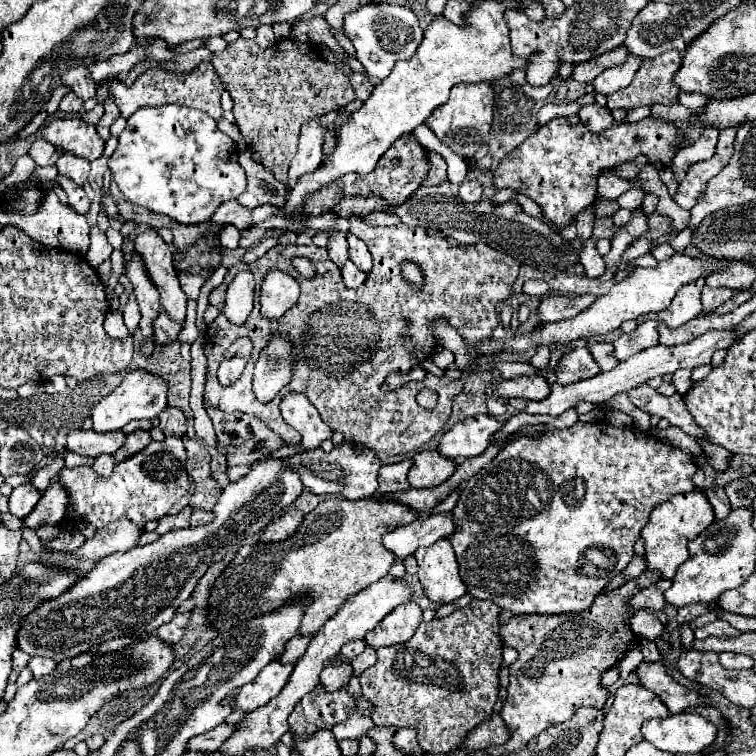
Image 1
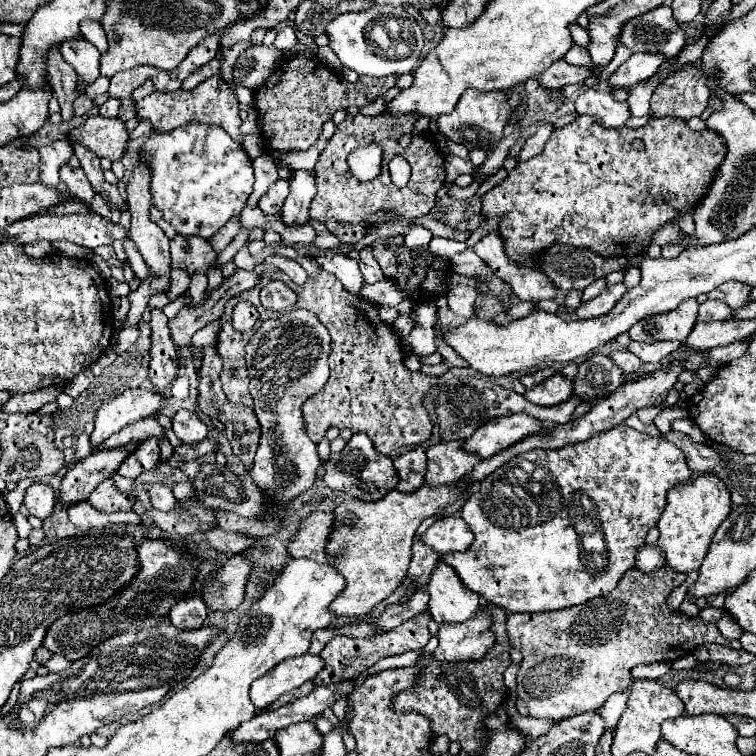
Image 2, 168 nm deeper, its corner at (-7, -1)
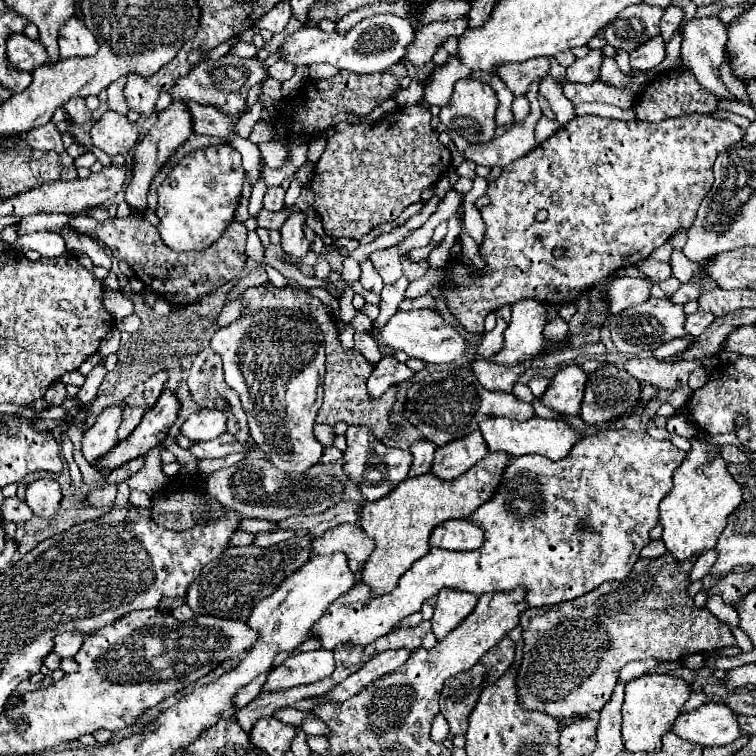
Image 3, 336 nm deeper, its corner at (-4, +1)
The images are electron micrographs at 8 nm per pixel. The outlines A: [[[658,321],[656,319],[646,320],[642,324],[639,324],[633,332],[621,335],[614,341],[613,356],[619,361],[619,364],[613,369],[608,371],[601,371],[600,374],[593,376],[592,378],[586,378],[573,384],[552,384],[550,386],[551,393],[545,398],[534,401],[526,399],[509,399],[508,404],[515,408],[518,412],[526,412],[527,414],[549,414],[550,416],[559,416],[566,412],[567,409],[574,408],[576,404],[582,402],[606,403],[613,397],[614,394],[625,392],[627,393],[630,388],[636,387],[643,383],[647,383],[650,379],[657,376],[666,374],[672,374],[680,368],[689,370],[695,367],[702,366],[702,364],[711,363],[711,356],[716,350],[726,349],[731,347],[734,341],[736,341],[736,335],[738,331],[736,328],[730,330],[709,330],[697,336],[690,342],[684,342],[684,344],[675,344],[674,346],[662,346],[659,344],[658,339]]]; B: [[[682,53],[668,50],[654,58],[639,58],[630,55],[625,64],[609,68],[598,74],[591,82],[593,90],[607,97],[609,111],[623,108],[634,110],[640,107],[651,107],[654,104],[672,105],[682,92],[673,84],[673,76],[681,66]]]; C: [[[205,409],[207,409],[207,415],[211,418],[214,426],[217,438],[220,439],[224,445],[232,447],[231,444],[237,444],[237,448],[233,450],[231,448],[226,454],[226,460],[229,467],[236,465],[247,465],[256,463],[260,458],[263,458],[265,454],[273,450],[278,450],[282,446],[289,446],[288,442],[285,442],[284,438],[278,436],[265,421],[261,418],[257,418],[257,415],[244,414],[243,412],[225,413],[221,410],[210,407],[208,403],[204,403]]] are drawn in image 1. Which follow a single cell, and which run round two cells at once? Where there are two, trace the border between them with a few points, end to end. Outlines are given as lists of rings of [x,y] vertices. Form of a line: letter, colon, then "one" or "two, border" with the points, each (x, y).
A: two, border (659, 344), (645, 347), (626, 359), (619, 361)
B: two, border (642, 59), (632, 80), (625, 87), (617, 89), (607, 97)
C: one

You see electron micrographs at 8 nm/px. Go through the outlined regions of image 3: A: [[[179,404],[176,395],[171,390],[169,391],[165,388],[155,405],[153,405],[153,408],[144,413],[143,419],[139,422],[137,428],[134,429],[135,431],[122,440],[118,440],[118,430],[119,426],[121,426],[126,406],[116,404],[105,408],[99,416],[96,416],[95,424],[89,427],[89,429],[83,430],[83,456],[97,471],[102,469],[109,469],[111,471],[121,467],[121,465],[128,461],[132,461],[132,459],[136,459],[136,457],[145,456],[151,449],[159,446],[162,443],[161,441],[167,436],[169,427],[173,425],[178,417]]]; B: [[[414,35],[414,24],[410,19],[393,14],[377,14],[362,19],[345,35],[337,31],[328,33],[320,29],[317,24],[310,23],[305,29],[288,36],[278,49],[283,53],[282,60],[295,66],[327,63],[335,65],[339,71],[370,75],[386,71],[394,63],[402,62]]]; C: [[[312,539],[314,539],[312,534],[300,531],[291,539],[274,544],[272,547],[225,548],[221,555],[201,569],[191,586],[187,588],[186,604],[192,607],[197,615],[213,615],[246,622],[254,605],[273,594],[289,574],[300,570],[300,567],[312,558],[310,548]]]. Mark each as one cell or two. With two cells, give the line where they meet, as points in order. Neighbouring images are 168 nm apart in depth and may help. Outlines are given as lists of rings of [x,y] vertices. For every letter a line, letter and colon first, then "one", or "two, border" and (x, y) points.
A: two, border (118, 440), (111, 449), (91, 464)
B: one
C: one

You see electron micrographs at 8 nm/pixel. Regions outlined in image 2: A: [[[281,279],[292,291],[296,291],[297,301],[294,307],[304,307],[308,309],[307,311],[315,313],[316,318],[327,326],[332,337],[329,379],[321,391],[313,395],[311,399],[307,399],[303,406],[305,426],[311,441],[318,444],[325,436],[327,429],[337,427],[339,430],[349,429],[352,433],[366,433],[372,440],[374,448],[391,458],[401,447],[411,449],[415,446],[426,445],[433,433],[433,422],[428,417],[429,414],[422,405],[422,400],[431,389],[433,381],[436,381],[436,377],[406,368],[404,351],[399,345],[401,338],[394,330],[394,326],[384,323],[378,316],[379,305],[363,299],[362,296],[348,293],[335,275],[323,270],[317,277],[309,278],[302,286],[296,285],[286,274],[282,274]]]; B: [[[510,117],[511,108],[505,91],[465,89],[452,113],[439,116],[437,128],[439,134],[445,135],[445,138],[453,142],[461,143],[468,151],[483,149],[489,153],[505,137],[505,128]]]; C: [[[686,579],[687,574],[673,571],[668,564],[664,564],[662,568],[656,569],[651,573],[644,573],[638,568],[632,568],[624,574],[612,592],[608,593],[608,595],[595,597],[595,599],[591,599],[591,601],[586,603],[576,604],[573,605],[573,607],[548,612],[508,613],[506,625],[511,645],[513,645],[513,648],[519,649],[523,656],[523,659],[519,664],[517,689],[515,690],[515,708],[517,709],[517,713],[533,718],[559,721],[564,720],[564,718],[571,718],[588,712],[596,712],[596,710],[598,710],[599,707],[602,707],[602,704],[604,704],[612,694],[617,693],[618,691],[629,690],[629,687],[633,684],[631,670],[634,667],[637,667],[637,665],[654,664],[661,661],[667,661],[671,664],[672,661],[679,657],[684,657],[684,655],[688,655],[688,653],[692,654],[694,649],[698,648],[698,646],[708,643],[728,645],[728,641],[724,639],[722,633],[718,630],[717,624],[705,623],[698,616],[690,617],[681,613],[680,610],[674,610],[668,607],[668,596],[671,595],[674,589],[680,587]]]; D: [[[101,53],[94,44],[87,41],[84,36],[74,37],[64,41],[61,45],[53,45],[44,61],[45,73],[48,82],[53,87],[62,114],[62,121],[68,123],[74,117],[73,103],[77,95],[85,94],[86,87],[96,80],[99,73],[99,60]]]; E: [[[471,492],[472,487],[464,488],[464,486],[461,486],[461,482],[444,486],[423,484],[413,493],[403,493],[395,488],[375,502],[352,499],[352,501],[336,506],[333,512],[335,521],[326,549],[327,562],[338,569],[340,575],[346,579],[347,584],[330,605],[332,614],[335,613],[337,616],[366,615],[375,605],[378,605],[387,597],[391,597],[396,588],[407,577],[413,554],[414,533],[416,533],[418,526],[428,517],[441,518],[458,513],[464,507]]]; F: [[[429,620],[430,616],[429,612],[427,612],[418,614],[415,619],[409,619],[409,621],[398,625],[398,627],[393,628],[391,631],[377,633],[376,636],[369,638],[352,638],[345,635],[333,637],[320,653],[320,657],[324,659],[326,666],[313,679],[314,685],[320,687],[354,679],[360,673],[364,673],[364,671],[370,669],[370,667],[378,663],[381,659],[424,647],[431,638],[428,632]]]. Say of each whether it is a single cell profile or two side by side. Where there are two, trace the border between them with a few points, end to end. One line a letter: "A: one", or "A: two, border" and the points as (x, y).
A: one
B: one
C: one
D: two, border (58, 47), (60, 55), (75, 71), (77, 94)
E: one
F: one

